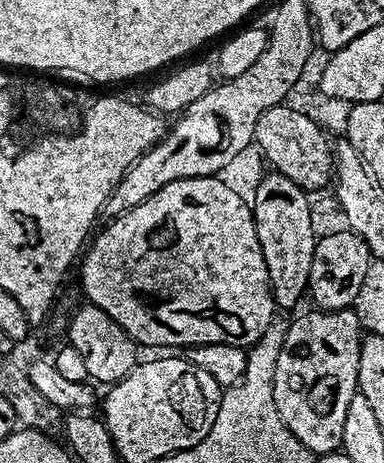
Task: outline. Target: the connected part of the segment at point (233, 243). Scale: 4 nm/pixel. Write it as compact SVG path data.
M218 176L186 178L165 184L165 188L161 188L156 194L149 196L131 210L126 210L120 217L110 219L106 224L108 226L99 235L96 233L90 239L86 249L82 251L81 261L78 263L78 266L80 265L79 282L83 285L84 296L87 297L84 299L115 321L140 347L183 346L182 348L190 348L201 344L233 344L249 348L257 340L261 340L265 328L269 328L272 318L276 317L277 307L274 298L271 297L271 284L267 280L265 256L261 256L261 244L257 240L252 207L245 200L241 200L241 197L237 196L232 189L227 188Z

